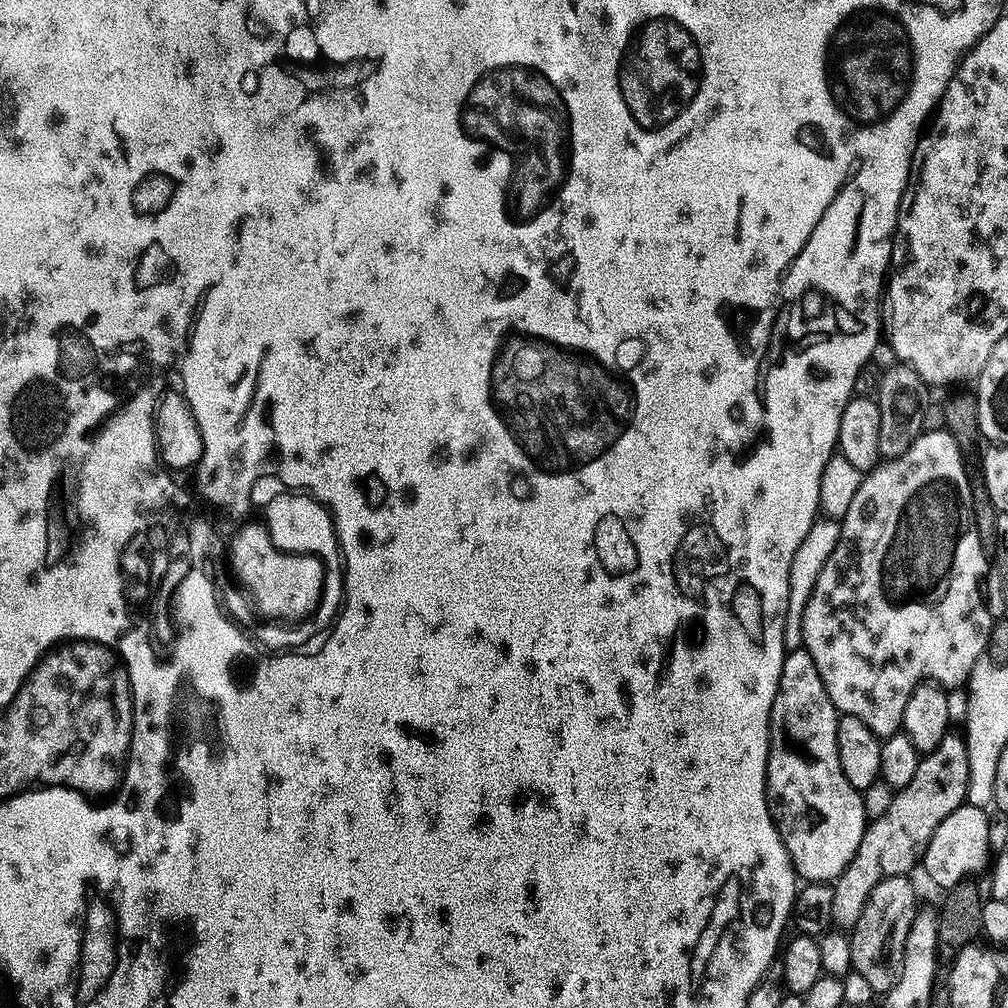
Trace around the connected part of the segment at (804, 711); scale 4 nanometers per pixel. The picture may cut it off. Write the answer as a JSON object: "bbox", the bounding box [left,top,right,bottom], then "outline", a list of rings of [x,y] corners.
{"bbox":[768,647,866,882],"outline":[[[804,647],[785,655],[768,738],[768,809],[796,875],[804,882],[832,882],[841,876],[862,842],[866,827],[861,789],[846,782],[838,762],[838,713]]]}

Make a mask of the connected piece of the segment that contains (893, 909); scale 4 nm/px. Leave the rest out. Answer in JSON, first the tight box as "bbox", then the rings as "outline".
{"bbox":[850,876,918,994],"outline":[[[888,876],[885,880],[880,880],[878,886],[874,886],[874,890],[870,890],[870,894],[866,898],[866,906],[862,910],[862,914],[858,914],[858,922],[850,930],[852,971],[862,974],[875,994],[887,994],[900,976],[906,938],[910,934],[910,926],[918,911],[916,888],[910,881],[908,876]]]}

